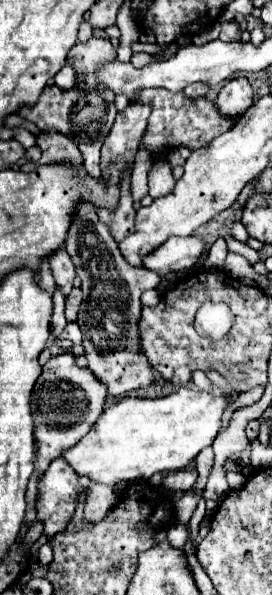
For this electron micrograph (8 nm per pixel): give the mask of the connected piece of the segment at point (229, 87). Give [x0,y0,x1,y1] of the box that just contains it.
[216,78,254,116]

